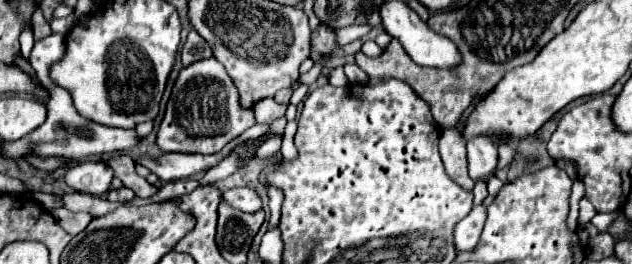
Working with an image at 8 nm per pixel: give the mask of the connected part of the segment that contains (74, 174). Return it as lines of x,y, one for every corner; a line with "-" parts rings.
83,162
67,170
65,182
81,194
103,196
111,186
113,170
103,162

